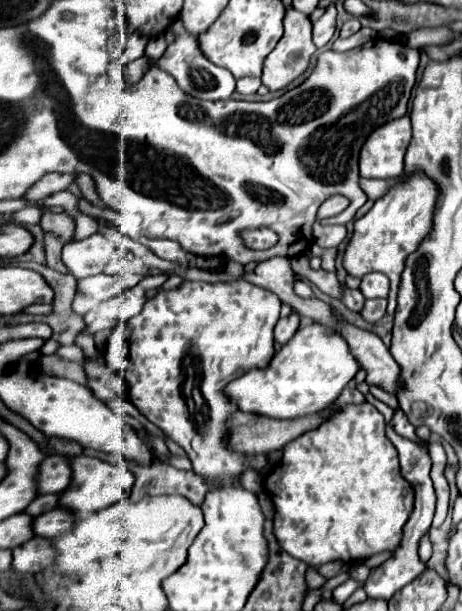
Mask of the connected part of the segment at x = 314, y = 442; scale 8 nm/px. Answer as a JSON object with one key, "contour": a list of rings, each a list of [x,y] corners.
{"contour":[[[369,402],[347,404],[317,428],[291,440],[283,448],[281,464],[265,478],[265,488],[275,506],[273,532],[279,546],[307,566],[333,560],[359,562],[377,552],[395,550],[403,538],[403,524],[407,524],[413,508],[413,488],[399,472],[395,446],[385,436],[385,418]]]}

